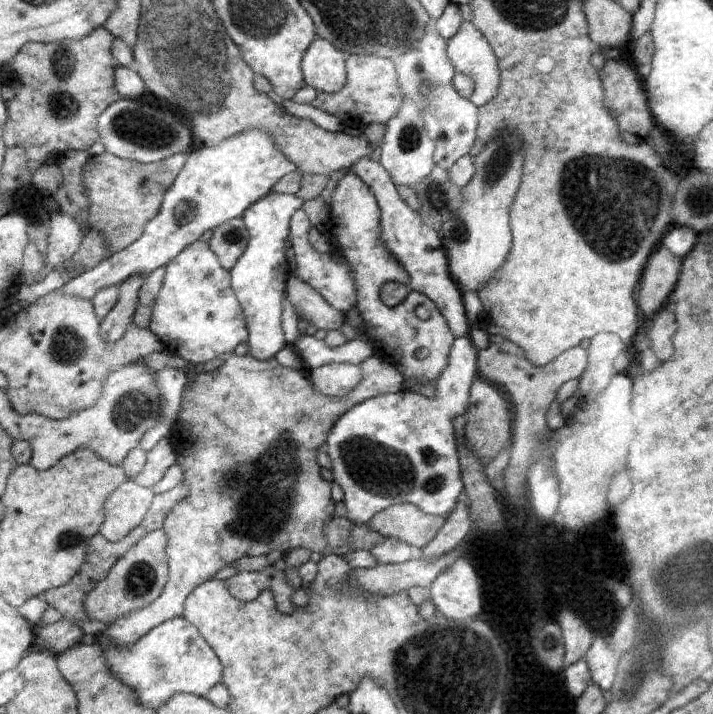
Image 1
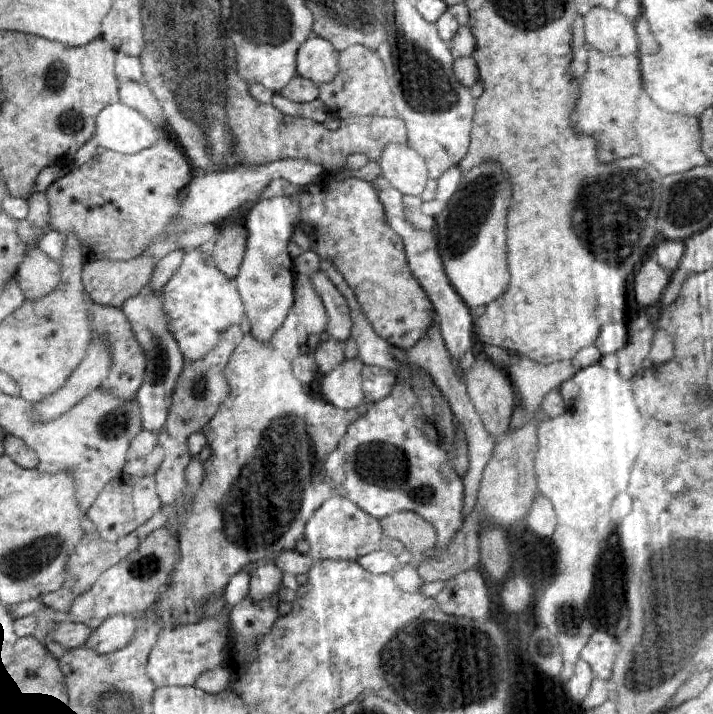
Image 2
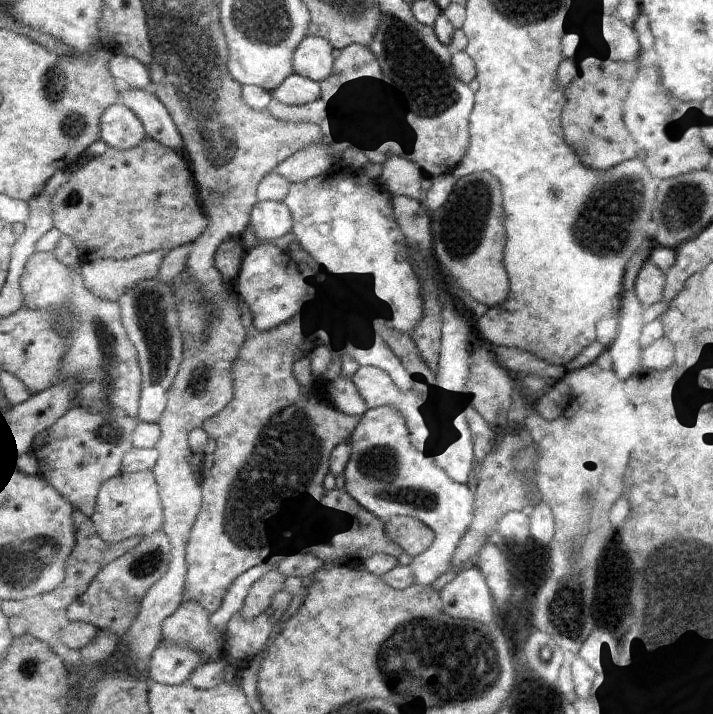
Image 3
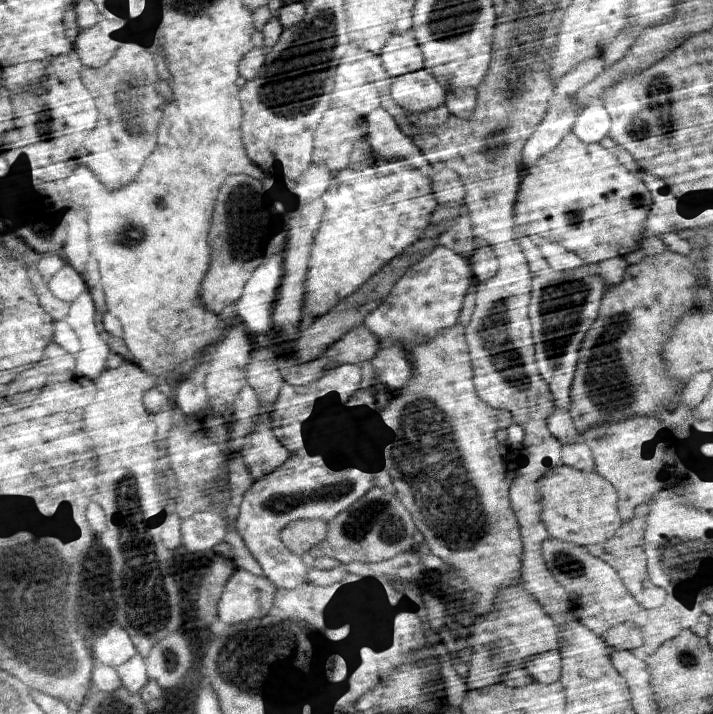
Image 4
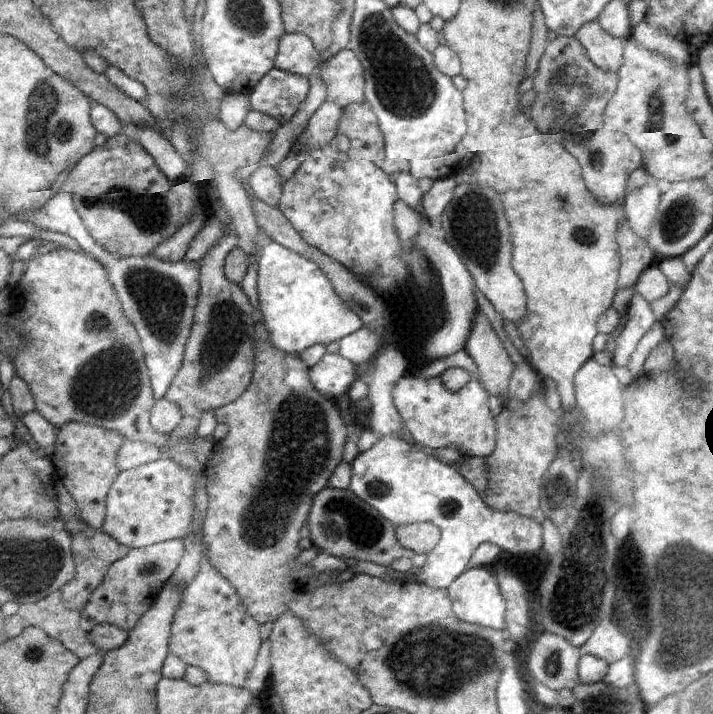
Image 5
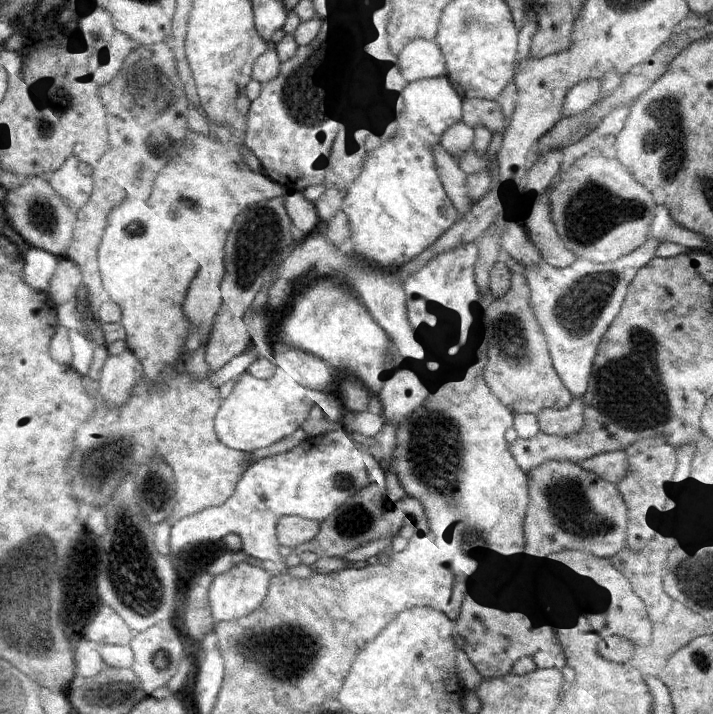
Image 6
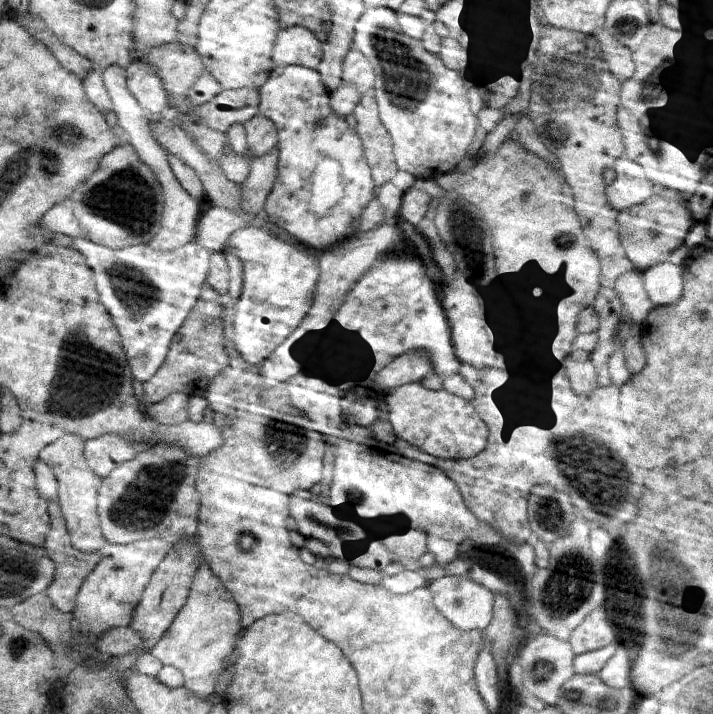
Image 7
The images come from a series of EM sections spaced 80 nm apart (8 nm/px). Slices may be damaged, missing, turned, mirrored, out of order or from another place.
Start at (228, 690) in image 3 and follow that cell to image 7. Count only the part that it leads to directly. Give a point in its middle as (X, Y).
(176, 713)

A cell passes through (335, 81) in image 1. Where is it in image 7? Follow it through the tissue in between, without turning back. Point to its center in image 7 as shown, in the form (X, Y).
(296, 46)

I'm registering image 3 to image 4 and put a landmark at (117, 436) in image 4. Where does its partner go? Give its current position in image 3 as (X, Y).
(595, 436)

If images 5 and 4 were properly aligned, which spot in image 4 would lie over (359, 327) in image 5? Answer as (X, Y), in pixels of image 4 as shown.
(364, 328)

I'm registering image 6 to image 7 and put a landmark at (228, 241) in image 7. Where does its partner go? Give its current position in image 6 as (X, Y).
(494, 251)

